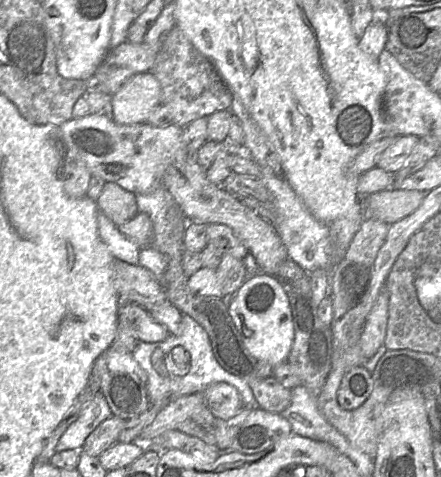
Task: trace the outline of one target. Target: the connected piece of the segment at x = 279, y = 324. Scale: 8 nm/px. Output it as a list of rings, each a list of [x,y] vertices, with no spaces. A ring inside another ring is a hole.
[[[265,272],[251,275],[236,291],[228,306],[229,315],[241,335],[248,352],[257,360],[266,361],[273,369],[287,361],[294,342],[294,322],[288,296],[280,282]]]

